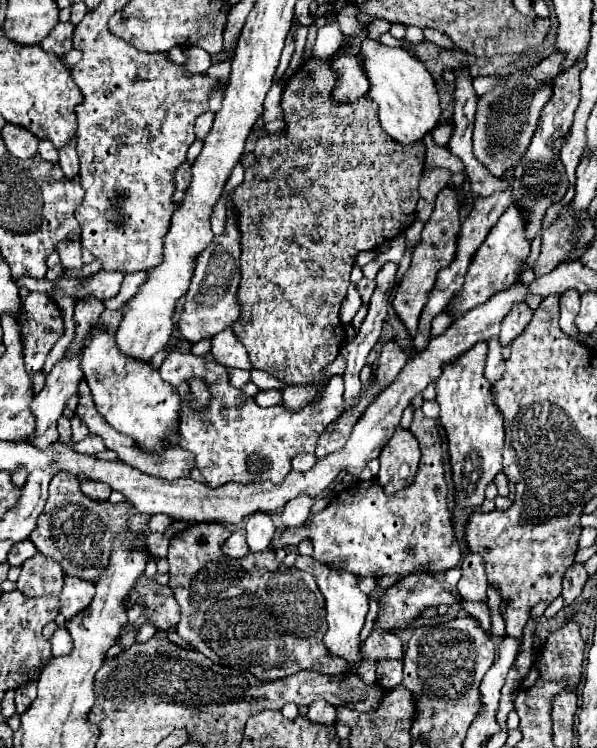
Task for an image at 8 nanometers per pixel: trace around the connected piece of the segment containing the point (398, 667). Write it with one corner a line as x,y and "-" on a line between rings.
396,659
376,661
376,683
386,687
386,691
400,685
402,683
402,661
396,661

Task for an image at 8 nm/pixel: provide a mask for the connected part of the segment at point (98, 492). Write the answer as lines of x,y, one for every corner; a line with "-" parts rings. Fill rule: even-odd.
82,481
80,491
96,501
108,501
108,497
112,493
112,489
106,483
98,483
98,481

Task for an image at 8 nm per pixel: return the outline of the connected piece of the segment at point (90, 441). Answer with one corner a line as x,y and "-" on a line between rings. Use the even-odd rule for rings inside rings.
88,435
82,443
74,445
74,449
80,451
82,455
96,455
96,453
104,451
106,447
104,447
104,441
98,435

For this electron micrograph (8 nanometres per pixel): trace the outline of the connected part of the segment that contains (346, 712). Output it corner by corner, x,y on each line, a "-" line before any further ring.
344,705
336,707
336,721
344,723
348,727
356,727
358,717
360,717
360,713
356,709
350,709
350,707
344,707

